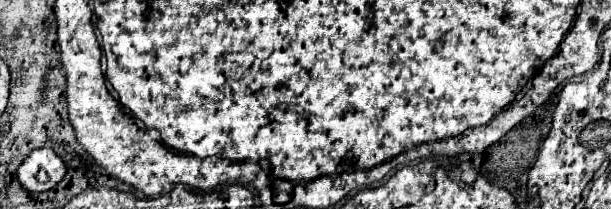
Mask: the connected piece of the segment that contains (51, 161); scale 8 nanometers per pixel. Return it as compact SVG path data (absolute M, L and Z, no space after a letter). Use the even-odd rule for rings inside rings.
M35 148L17 168L19 184L29 192L51 190L63 176L67 168L63 160L51 148Z

